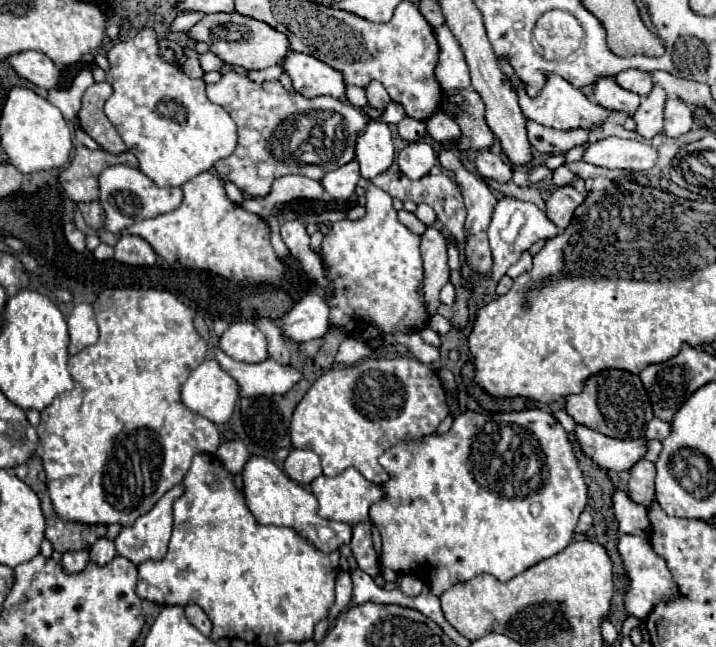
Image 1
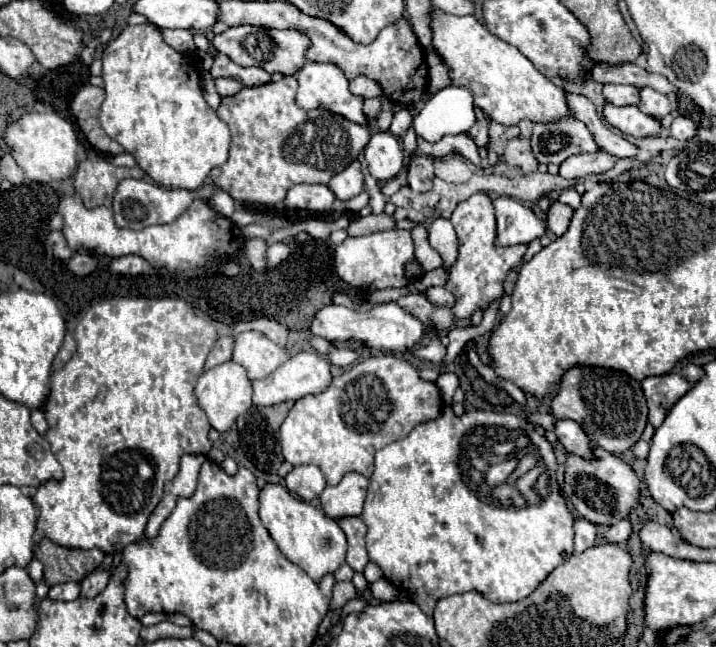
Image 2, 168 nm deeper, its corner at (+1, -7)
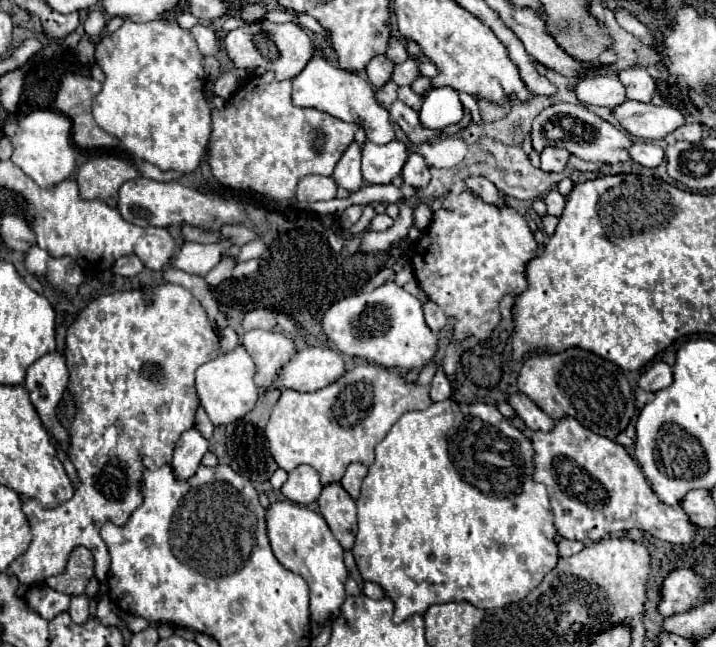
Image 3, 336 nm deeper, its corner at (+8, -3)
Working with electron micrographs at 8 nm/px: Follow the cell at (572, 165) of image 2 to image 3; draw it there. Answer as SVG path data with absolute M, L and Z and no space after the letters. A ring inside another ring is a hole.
M546 146L546 150L542 150L540 154L540 168L544 172L562 172L566 168L570 152L556 148L556 146Z

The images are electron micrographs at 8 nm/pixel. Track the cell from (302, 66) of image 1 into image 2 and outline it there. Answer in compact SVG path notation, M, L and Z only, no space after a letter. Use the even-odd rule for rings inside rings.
M305 62L305 66L297 72L297 82L299 82L299 88L297 88L297 104L303 108L303 110L313 110L313 108L327 108L335 114L341 114L345 116L347 120L351 122L357 122L357 124L367 124L367 116L363 114L361 110L361 104L363 104L363 98L361 96L353 96L349 92L349 82L343 74L341 68L333 66L333 64L319 64L319 62Z

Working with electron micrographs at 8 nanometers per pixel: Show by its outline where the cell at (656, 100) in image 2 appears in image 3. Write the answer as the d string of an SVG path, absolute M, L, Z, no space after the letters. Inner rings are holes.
M638 64L628 66L628 68L618 72L618 78L626 86L626 98L628 100L638 100L638 102L650 102L652 100L652 96L656 92L656 84L644 66L638 66Z

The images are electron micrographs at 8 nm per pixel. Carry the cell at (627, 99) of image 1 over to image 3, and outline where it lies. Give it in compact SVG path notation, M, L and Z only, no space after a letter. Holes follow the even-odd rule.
M626 100L618 108L614 108L614 116L632 136L646 140L666 138L670 132L686 124L686 118L678 108L652 106L634 100Z

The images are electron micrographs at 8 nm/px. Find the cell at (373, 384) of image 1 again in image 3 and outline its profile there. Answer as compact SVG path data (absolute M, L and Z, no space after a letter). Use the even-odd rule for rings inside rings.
M360 364L348 370L338 382L316 392L286 388L266 424L270 454L286 472L308 464L320 474L324 486L338 482L348 464L360 462L370 466L374 462L374 446L400 416L410 410L426 410L432 404L428 392L430 386L408 384L396 372L374 364Z

